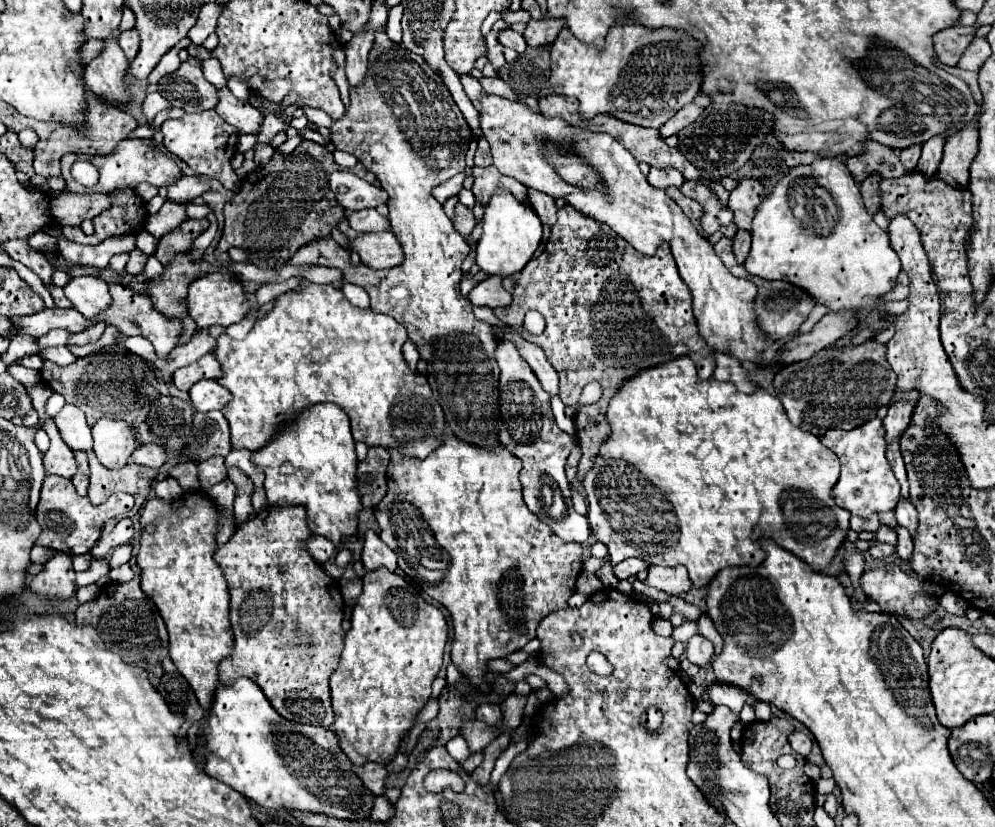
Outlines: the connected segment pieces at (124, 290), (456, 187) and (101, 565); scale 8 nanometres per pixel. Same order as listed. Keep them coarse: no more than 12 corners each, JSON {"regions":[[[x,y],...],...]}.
{"regions":[[[112,282],[100,314],[124,336],[142,336],[166,358],[182,320],[160,314],[148,294]],[[464,176],[442,182],[432,190],[440,204],[462,190]],[[92,556],[90,568],[76,576],[78,586],[98,582],[110,572],[108,562]]]}

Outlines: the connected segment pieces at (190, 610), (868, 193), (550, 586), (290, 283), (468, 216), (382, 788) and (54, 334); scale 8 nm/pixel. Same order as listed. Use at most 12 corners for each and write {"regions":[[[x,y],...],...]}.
{"regions":[[[150,498],[142,590],[204,710],[234,634],[212,558],[222,514]],[[868,176],[860,190],[870,214],[880,206],[880,176]],[[444,436],[390,450],[374,508],[398,568],[488,662],[568,608],[582,546],[522,500],[522,462]],[[300,276],[282,283],[263,285],[255,293],[257,306],[298,286]],[[458,202],[452,224],[470,238],[476,224],[472,210]],[[368,762],[354,766],[364,786],[376,796],[386,792],[388,770]],[[54,329],[42,338],[38,338],[38,346],[66,346],[68,332]]]}

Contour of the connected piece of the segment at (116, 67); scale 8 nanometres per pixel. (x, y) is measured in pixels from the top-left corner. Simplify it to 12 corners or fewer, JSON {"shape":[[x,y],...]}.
{"shape":[[116,38],[84,68],[86,88],[100,100],[128,104],[130,62]]}

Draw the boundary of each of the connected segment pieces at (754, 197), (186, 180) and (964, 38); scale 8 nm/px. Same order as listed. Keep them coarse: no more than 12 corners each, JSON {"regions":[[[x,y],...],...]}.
{"regions":[[[740,180],[728,198],[734,224],[750,232],[764,198],[758,180]],[[184,176],[168,188],[172,200],[194,200],[210,190],[210,180]],[[954,26],[934,36],[940,58],[956,66],[978,26]]]}

